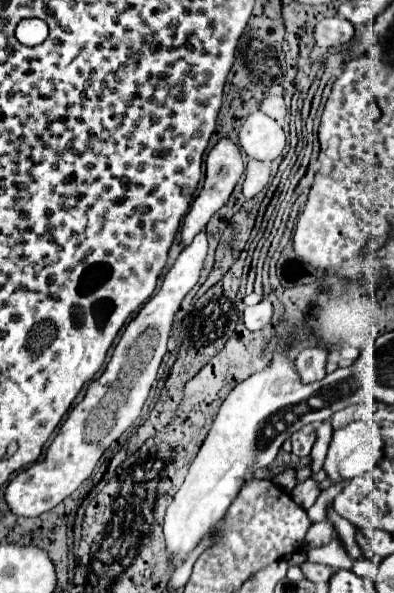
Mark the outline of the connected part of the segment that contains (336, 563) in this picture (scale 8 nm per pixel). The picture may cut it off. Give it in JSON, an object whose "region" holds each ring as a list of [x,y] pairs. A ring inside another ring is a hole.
{"region":[[[336,536],[332,538],[330,544],[326,544],[326,546],[322,546],[322,548],[308,550],[306,556],[308,556],[310,562],[328,564],[328,566],[332,566],[334,570],[340,570],[340,568],[352,568],[352,560],[350,560],[348,552],[342,548],[342,544],[338,542]]]}

